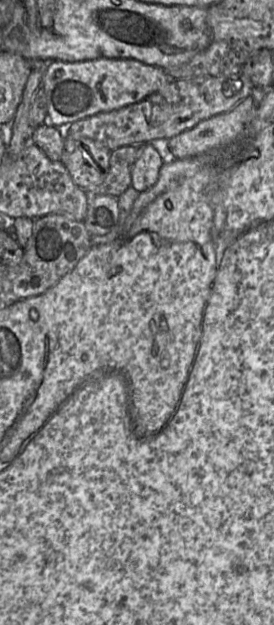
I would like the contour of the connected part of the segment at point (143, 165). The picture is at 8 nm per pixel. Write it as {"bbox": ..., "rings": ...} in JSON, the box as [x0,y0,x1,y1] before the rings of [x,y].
{"bbox":[132,143,163,193],"rings":[[[151,143],[144,144],[132,169],[132,186],[139,193],[151,188],[157,182],[163,164],[158,150]]]}

